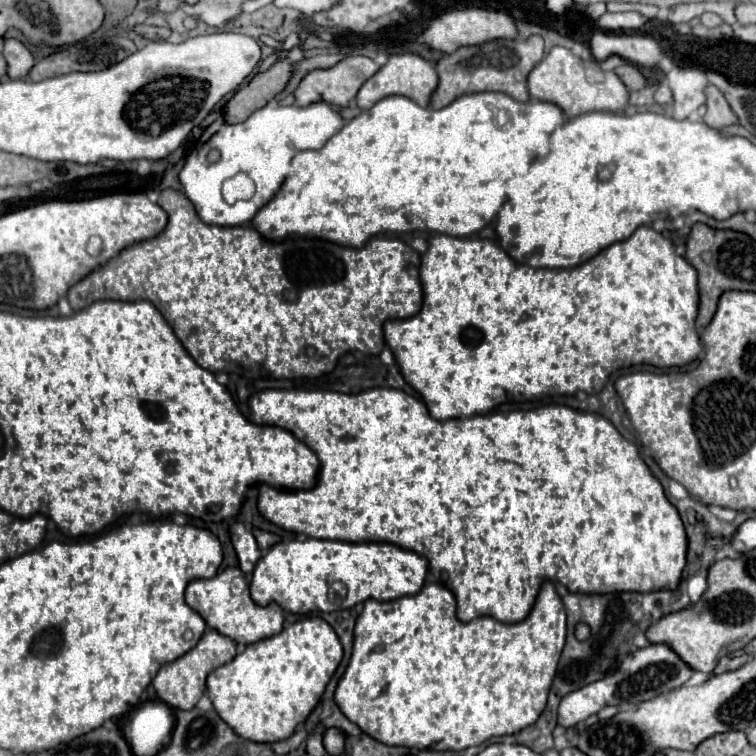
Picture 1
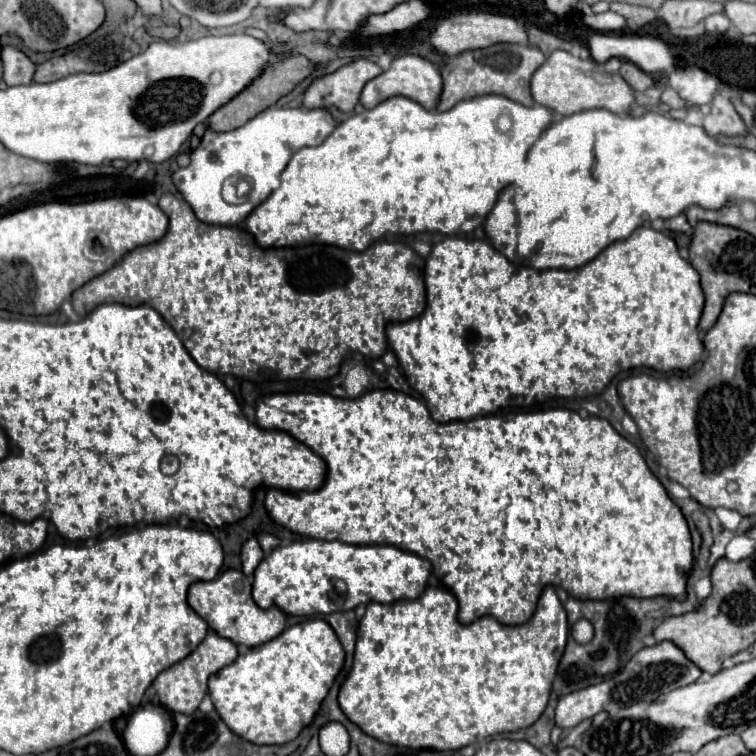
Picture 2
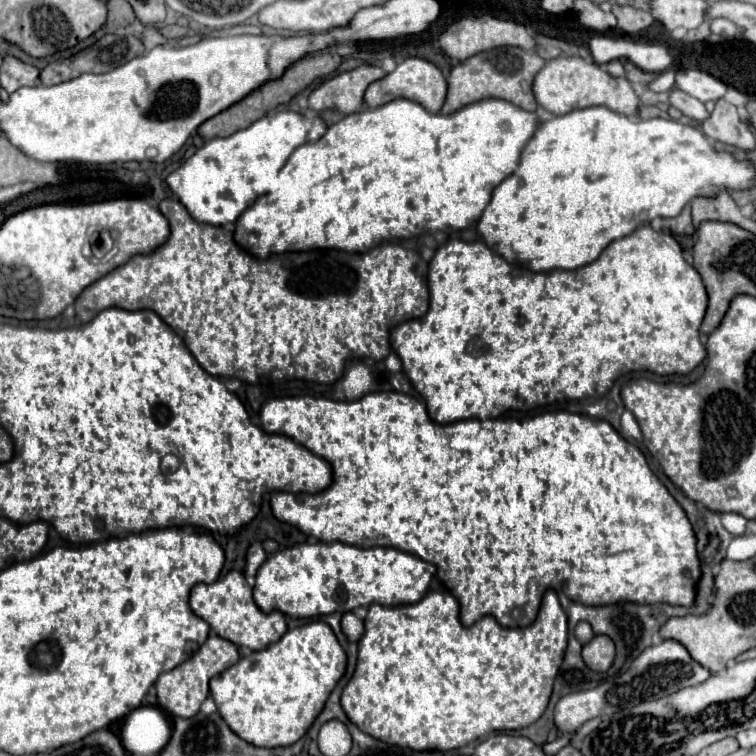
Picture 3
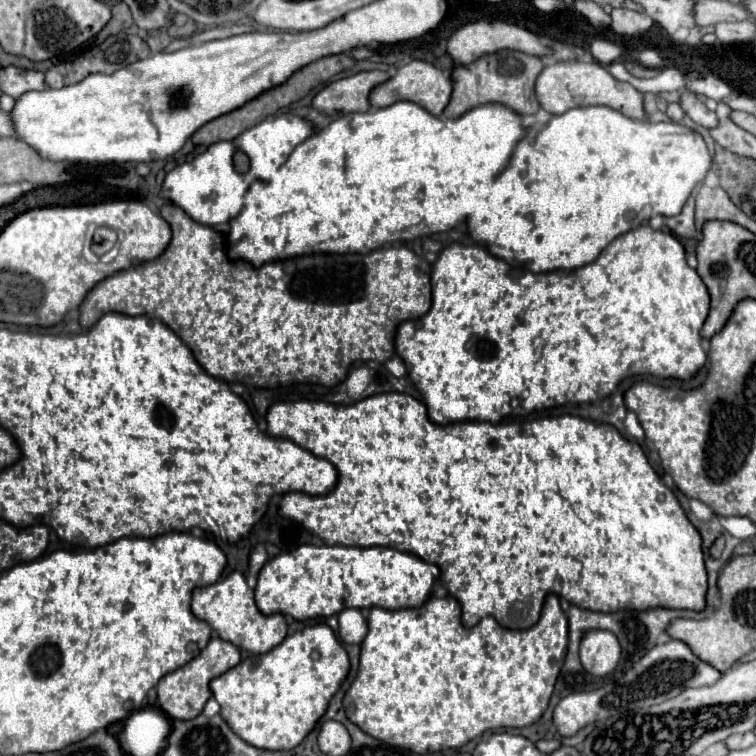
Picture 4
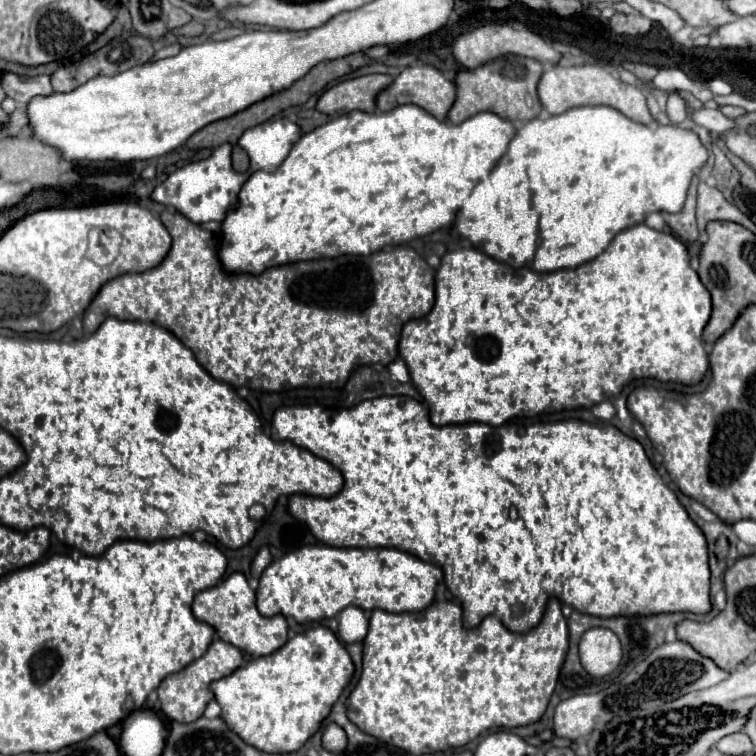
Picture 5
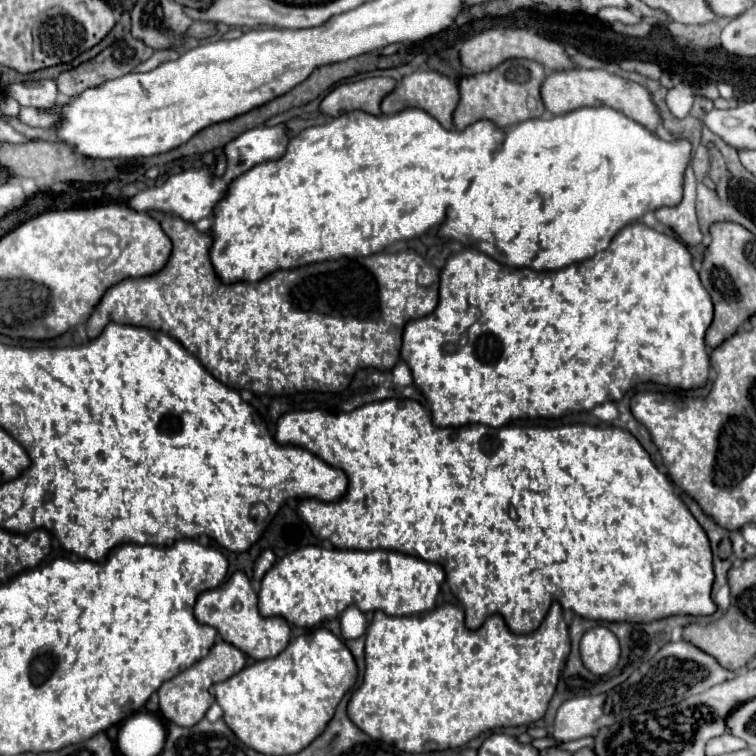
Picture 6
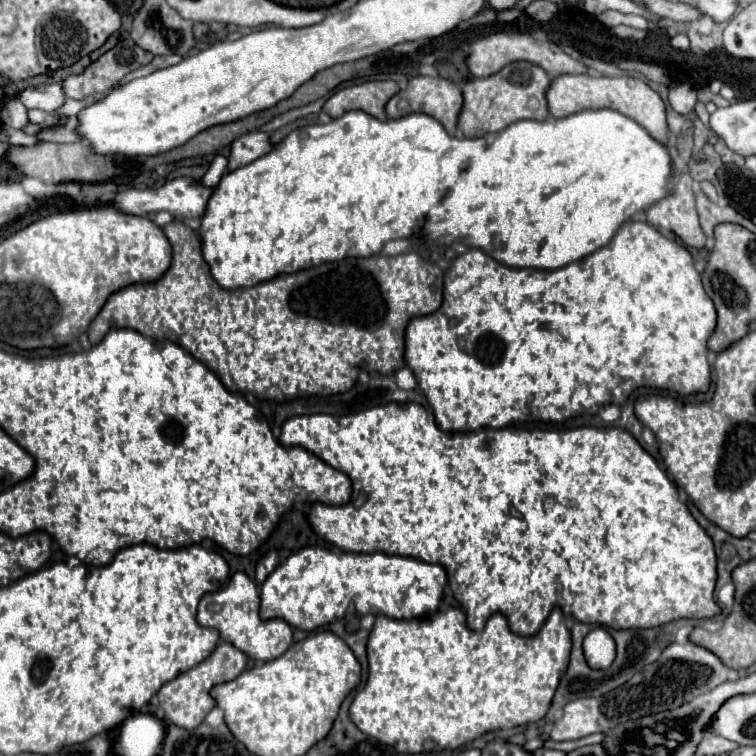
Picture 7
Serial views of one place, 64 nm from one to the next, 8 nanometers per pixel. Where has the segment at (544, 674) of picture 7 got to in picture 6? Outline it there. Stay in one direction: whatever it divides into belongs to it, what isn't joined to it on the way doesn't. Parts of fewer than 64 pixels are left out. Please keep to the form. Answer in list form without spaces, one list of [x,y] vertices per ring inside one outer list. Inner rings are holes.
[[[554,602],[550,606],[550,612],[546,616],[546,620],[540,624],[540,628],[532,634],[514,634],[508,630],[508,626],[504,624],[502,616],[490,616],[478,630],[468,630],[464,626],[464,612],[462,608],[454,606],[454,604],[446,604],[440,608],[434,608],[430,612],[424,614],[414,614],[414,616],[386,616],[384,612],[376,612],[374,620],[366,632],[366,674],[364,674],[364,682],[362,686],[352,694],[350,702],[348,702],[348,716],[350,720],[368,736],[372,736],[374,740],[382,740],[386,744],[392,744],[396,748],[400,748],[402,752],[434,752],[434,750],[448,750],[448,748],[458,748],[464,746],[466,742],[470,742],[472,738],[480,736],[486,730],[494,730],[494,728],[510,728],[510,726],[522,726],[522,724],[532,724],[536,720],[540,720],[548,708],[548,702],[556,690],[558,678],[564,670],[568,652],[570,652],[571,644],[568,638],[568,626],[562,618],[562,608],[558,602]]]

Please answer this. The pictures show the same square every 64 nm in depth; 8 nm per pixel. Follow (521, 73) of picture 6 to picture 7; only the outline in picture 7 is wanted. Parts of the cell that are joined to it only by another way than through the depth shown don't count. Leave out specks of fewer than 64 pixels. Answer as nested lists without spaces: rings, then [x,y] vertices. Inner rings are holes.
[[[514,62],[504,66],[498,74],[488,78],[470,78],[462,84],[464,106],[458,118],[458,130],[466,138],[496,134],[518,120],[546,120],[548,104],[546,92],[550,76],[530,62]]]

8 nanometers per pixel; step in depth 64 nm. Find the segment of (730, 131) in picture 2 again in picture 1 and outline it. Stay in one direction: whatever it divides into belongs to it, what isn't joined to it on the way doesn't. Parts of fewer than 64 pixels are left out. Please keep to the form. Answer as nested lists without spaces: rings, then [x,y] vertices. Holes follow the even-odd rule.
[[[708,86],[706,90],[706,106],[708,106],[708,112],[704,116],[704,122],[710,126],[710,128],[726,128],[726,126],[734,126],[738,124],[736,120],[736,114],[732,112],[728,100],[724,98],[724,94],[716,88],[716,86]]]

